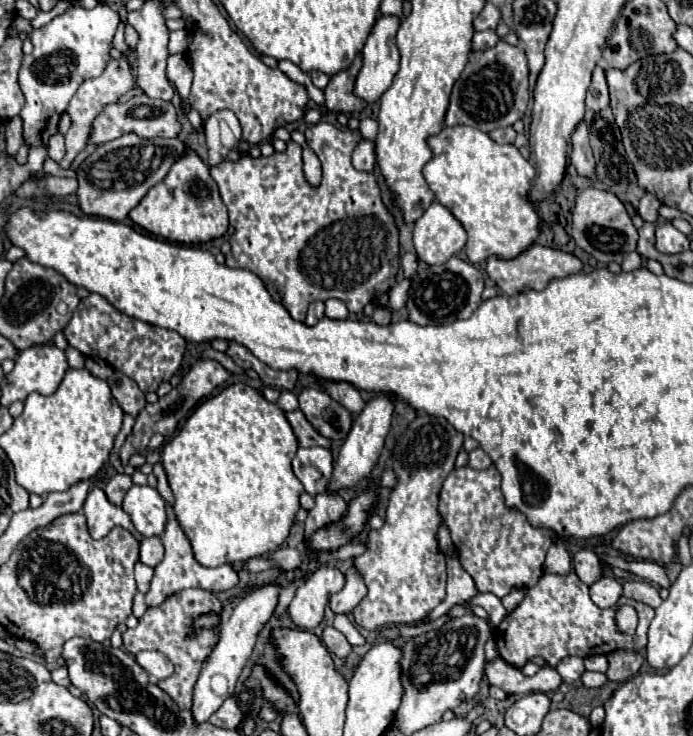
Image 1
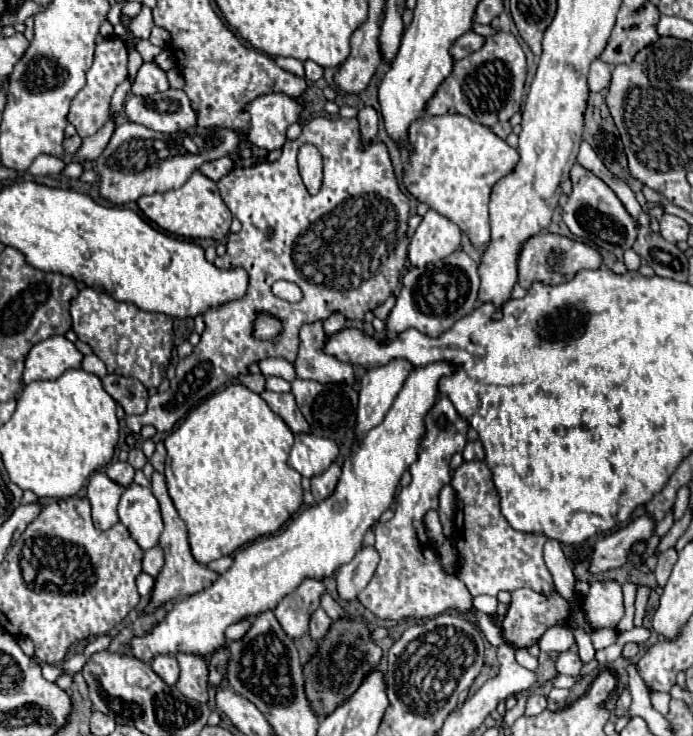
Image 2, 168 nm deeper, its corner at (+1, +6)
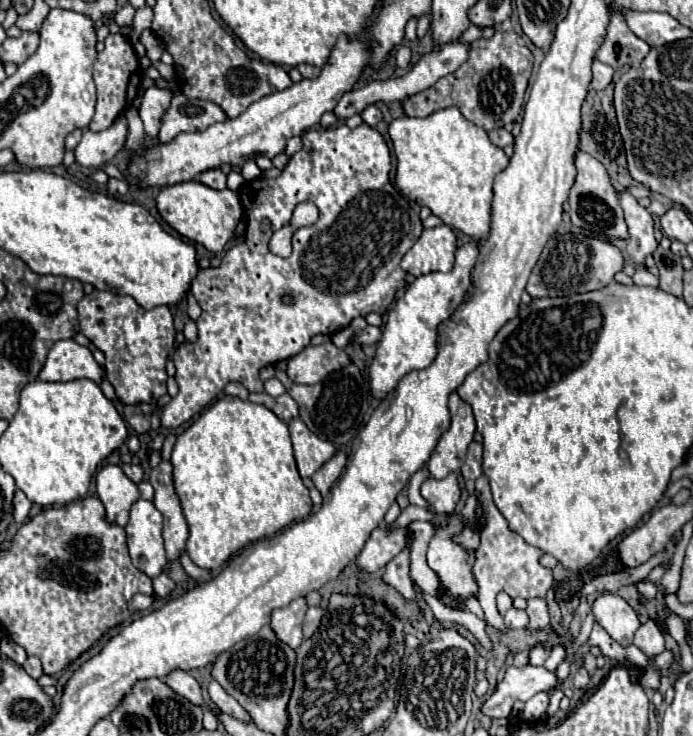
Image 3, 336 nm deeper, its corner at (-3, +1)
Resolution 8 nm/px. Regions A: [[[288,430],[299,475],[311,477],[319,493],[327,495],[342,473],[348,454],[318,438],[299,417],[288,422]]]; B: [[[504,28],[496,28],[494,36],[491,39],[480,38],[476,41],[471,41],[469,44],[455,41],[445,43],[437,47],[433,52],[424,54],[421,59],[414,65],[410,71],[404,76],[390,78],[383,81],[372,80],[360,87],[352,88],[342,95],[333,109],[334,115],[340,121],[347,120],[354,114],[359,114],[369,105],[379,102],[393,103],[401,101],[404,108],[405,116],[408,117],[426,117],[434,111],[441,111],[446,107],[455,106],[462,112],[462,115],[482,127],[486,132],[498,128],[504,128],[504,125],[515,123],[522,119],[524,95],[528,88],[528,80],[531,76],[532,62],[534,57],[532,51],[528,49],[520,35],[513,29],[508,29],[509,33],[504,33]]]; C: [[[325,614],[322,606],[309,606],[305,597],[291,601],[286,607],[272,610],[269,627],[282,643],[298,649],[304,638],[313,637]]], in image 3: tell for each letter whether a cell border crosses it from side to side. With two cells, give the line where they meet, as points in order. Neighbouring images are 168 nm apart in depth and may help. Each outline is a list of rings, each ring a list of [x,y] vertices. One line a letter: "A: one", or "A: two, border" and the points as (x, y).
A: two, border (337, 450), (324, 464), (311, 478)
B: two, border (469, 44), (464, 62), (402, 102)
C: two, border (308, 605), (301, 623), (301, 631), (304, 637)

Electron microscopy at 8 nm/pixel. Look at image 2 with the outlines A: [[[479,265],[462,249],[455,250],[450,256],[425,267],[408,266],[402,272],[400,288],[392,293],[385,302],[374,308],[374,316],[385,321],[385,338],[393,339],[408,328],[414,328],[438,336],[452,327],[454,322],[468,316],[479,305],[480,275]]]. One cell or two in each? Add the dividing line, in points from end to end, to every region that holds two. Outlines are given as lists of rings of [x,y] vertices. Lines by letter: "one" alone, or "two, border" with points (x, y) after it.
A: two, border (396, 293), (394, 305), (386, 320)

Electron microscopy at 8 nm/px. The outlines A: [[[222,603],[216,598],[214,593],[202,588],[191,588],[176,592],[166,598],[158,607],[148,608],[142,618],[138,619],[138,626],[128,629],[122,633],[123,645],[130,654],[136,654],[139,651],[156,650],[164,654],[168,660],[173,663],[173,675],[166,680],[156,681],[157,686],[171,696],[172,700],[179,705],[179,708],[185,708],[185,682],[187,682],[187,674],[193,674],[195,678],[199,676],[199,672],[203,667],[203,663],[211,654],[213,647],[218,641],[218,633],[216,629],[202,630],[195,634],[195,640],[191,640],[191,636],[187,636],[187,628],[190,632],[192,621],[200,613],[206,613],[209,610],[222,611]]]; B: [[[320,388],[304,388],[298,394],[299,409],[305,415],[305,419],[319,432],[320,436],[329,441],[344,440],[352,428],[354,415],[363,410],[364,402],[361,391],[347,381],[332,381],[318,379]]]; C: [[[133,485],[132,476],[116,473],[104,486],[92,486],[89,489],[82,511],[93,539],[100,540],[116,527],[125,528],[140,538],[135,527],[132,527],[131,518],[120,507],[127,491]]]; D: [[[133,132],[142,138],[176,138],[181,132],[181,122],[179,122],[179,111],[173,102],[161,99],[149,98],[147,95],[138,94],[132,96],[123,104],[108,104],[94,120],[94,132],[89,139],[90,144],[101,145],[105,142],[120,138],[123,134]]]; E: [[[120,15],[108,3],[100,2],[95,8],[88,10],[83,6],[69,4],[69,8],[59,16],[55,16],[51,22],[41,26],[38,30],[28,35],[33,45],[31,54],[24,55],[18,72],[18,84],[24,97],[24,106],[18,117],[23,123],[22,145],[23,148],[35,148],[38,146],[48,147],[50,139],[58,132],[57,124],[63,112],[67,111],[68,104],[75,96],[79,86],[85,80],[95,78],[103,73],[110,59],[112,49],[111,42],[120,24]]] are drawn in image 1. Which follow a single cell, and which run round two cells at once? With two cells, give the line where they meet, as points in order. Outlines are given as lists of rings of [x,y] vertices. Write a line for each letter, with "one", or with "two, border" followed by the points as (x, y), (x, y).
A: one
B: two, border (321, 389), (337, 401), (353, 415)
C: two, border (102, 487), (106, 497), (112, 503), (119, 506)
D: one
E: one

